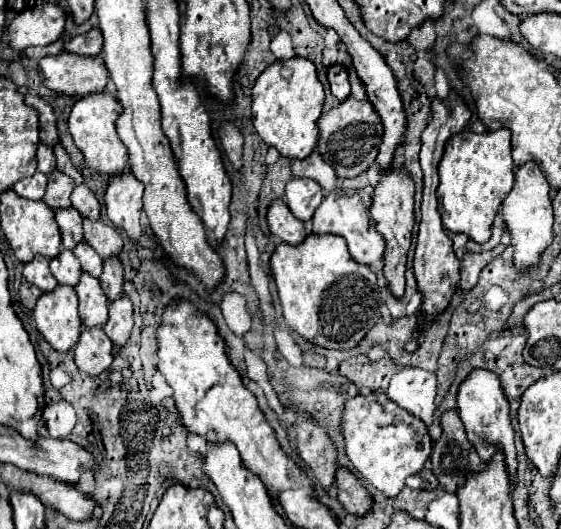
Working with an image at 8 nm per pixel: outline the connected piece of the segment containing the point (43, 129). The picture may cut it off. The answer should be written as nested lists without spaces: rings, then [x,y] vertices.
[[[21,86],[17,92],[21,92],[25,96],[25,104],[29,104],[31,108],[37,110],[39,114],[39,134],[41,134],[41,142],[53,146],[55,142],[59,142],[59,134],[57,134],[57,126],[55,126],[55,114],[53,108],[41,100],[35,94],[29,94],[29,90],[25,86]]]

